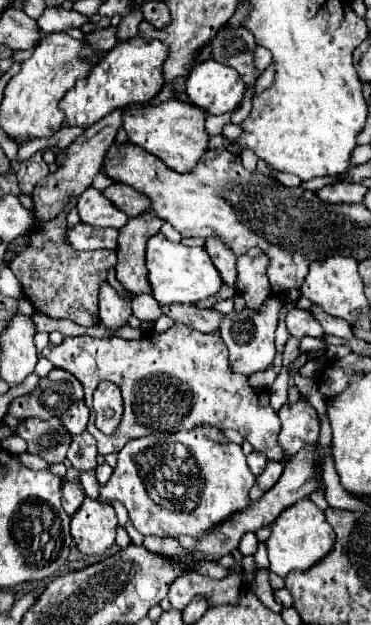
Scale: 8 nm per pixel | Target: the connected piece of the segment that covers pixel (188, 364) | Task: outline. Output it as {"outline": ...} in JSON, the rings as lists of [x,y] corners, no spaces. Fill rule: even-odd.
{"outline":[[[172,324],[166,332],[156,334],[156,332],[146,332],[138,340],[122,340],[122,338],[92,338],[92,336],[66,336],[62,344],[54,346],[48,344],[40,356],[48,358],[56,368],[62,368],[70,374],[74,374],[82,386],[84,386],[84,398],[86,406],[90,408],[90,420],[88,420],[88,432],[96,438],[98,442],[98,454],[106,456],[110,452],[120,452],[128,440],[148,436],[148,434],[174,434],[178,430],[192,430],[200,424],[212,424],[218,428],[234,428],[238,430],[244,440],[248,440],[256,452],[262,452],[268,456],[268,460],[282,462],[282,446],[278,446],[278,430],[280,430],[280,418],[272,410],[270,400],[268,400],[268,390],[256,390],[248,384],[246,374],[234,374],[230,370],[230,360],[228,360],[228,350],[226,344],[222,342],[220,334],[204,334],[198,330],[192,330],[186,324]],[[102,380],[110,380],[118,384],[122,392],[122,402],[124,402],[124,416],[122,422],[118,424],[118,430],[114,434],[106,436],[94,426],[94,410],[92,410],[92,394],[96,386]]]}

